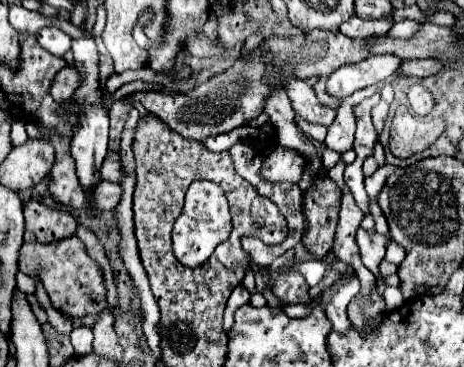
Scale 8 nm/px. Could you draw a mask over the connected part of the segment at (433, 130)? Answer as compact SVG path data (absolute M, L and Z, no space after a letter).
M399 106L391 124L391 154L397 158L409 158L419 150L425 150L443 132L443 128L445 124L441 116L423 122L417 120L407 106Z

